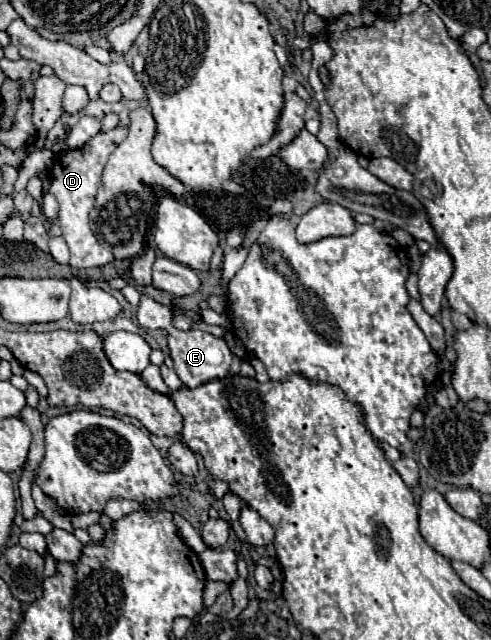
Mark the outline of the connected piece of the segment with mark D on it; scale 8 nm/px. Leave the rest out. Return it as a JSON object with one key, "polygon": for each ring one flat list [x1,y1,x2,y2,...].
{"polygon":[[116,125,110,131,98,131,82,147,62,151,60,161,54,161,50,167,52,183,50,183,48,191,58,199,58,205,60,205,60,211,58,211,56,219,52,219,52,223,56,223,62,229,62,237,66,239,66,243,70,247,70,265,72,267,102,267,102,265,114,261,114,255,98,243,96,235,90,229,90,209,94,207,94,197,100,187,102,169,104,169,110,153,126,139,126,135,128,135,126,125]]}

